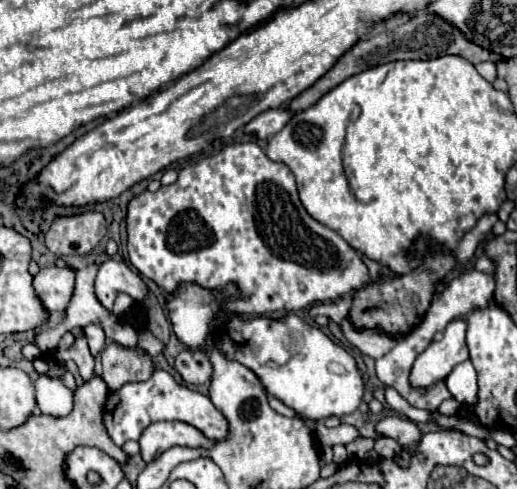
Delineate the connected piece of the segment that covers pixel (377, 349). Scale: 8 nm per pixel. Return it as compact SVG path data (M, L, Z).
M343 319L341 331L351 345L359 347L365 355L369 355L373 359L383 357L387 351L391 351L391 347L395 347L401 341L401 337L387 339L387 335L379 335L379 331L355 331L355 327L351 327L349 319Z

